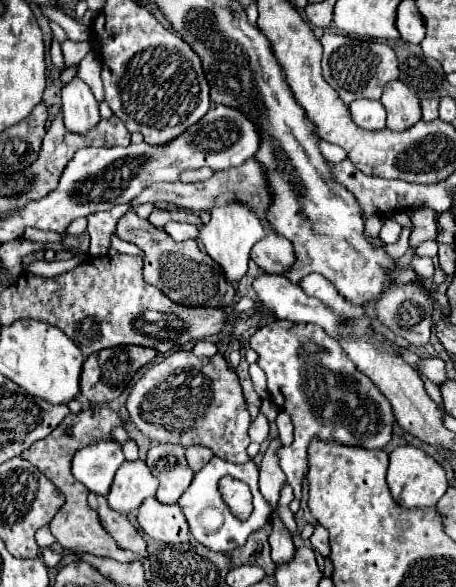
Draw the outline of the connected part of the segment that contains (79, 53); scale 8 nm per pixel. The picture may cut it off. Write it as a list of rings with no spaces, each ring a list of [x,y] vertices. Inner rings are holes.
[[[70,39],[65,40],[61,44],[61,49],[64,57],[66,68],[80,63],[80,61],[89,53],[91,50],[90,42],[74,42]]]

